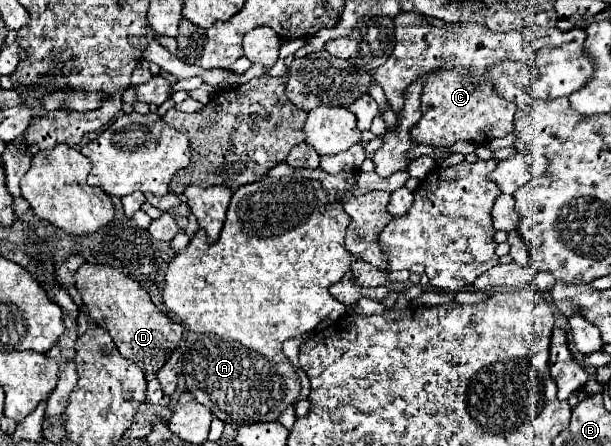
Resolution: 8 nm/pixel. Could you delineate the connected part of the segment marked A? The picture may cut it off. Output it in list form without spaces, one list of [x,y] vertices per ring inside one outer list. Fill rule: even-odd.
[[[270,175],[262,177],[256,183],[250,183],[246,187],[240,187],[238,191],[234,191],[228,213],[226,213],[226,221],[220,233],[220,239],[214,245],[208,245],[206,233],[202,229],[198,229],[190,241],[190,245],[180,251],[168,265],[168,273],[166,273],[166,287],[164,287],[164,305],[168,311],[176,313],[180,317],[180,321],[188,327],[186,333],[186,351],[184,351],[184,361],[182,361],[182,375],[184,375],[184,383],[186,389],[190,393],[194,393],[196,401],[202,403],[204,407],[208,407],[212,411],[214,417],[218,417],[224,423],[232,423],[232,425],[250,425],[250,423],[262,423],[262,421],[276,421],[280,417],[280,413],[288,407],[294,405],[300,397],[300,379],[298,373],[294,369],[294,365],[290,363],[290,359],[282,353],[282,343],[290,337],[314,331],[322,319],[340,319],[346,313],[346,305],[342,305],[340,301],[336,301],[330,293],[328,287],[336,281],[340,281],[348,271],[350,271],[350,263],[352,263],[352,255],[348,253],[348,249],[344,247],[344,235],[346,235],[346,227],[348,227],[350,219],[346,215],[340,203],[334,203],[332,207],[326,207],[326,191],[318,181],[310,181],[304,179],[300,175],[294,177],[280,177],[274,179]]]

